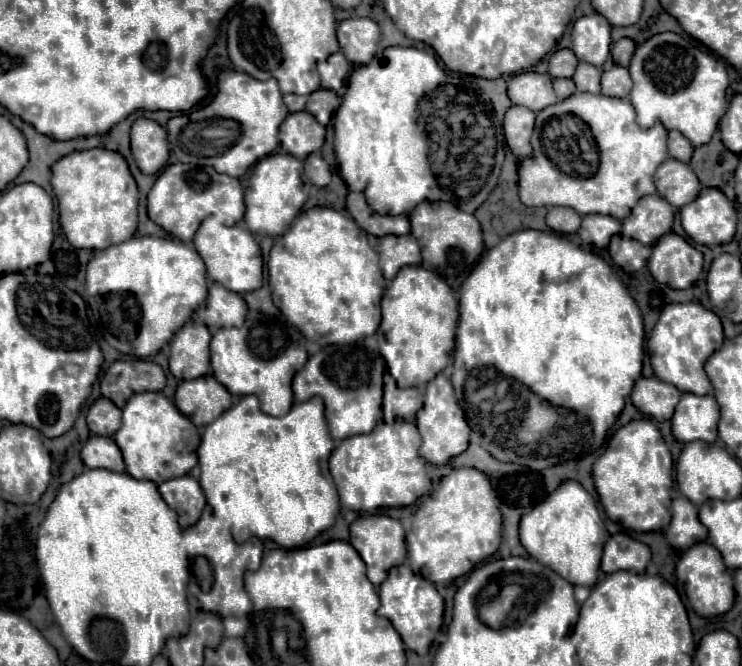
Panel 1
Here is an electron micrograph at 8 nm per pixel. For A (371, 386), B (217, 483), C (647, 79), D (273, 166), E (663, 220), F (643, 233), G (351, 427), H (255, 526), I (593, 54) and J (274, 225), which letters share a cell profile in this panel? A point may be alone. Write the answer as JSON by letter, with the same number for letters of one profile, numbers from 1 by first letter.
{"A":1,"B":2,"C":3,"D":4,"E":5,"F":5,"G":1,"H":2,"I":6,"J":4}

